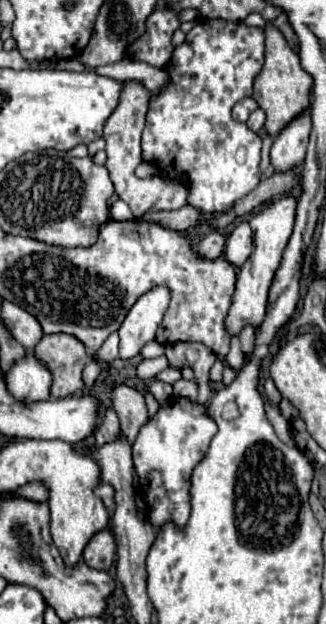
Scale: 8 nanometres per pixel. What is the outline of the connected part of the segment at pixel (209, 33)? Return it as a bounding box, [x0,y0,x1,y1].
[142,21,266,215]

